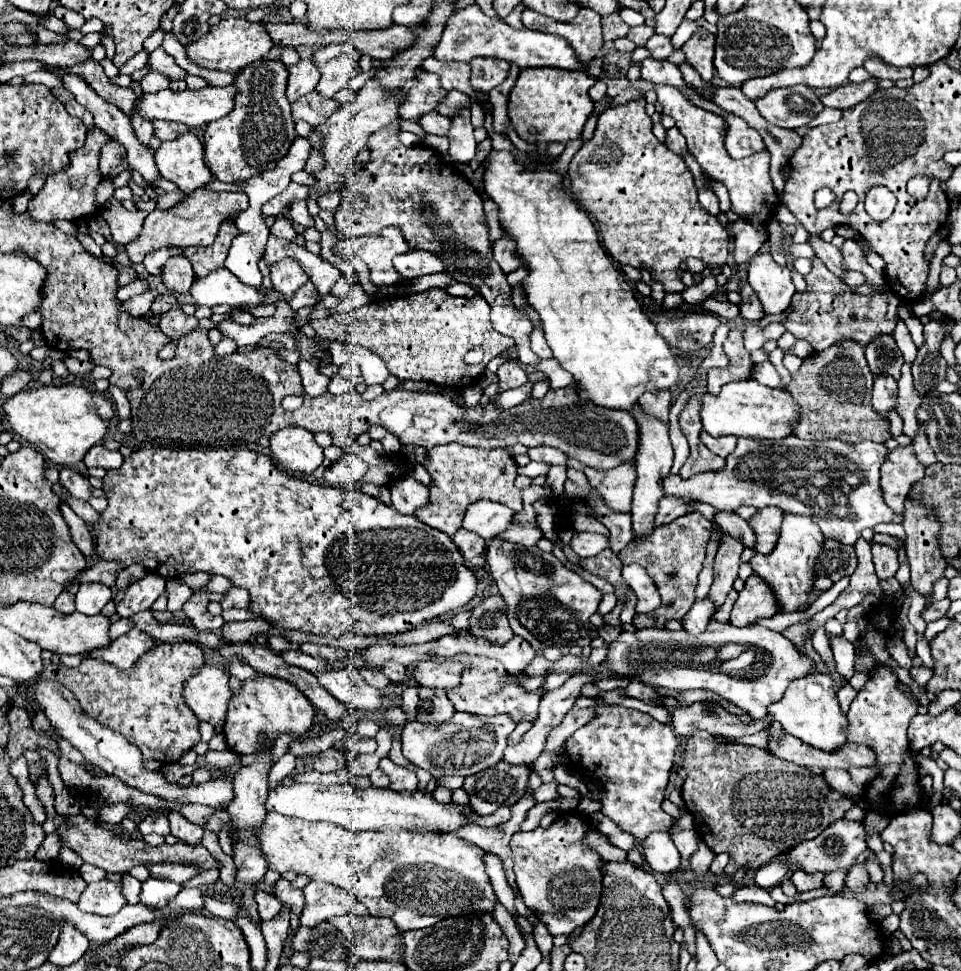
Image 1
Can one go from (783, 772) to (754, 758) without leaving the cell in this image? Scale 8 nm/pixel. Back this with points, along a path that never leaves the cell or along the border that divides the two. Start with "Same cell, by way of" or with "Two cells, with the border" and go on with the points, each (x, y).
Same cell, by way of (770, 764)

